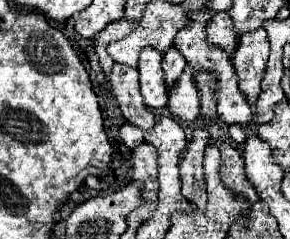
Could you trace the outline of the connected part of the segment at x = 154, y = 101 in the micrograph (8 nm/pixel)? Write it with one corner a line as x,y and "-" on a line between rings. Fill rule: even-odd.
149,47
141,51
139,57
139,79
141,79
141,93
147,107
161,109
167,103
167,89
163,85
163,69
161,69
163,53

